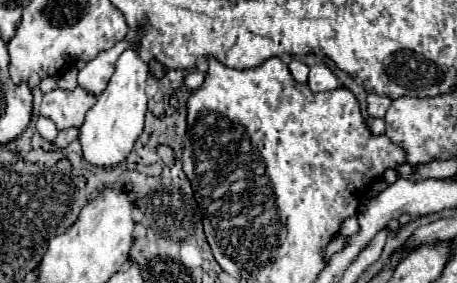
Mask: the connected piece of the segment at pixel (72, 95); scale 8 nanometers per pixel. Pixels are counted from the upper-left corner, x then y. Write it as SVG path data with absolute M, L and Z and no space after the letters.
M57 88L43 96L39 114L53 120L57 130L81 128L87 110L93 106L93 100L95 96L89 96L83 88L75 88L73 92Z

